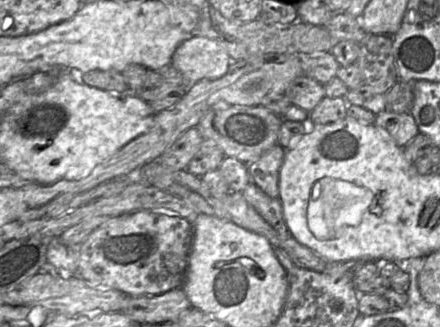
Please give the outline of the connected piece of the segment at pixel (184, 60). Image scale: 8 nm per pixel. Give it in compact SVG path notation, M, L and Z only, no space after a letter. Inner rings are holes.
M195 36L179 44L170 65L182 74L189 87L203 79L221 78L227 73L230 63L231 58L220 42Z

